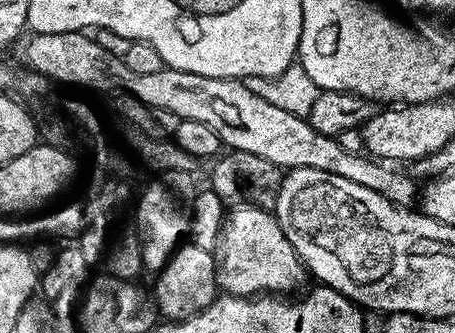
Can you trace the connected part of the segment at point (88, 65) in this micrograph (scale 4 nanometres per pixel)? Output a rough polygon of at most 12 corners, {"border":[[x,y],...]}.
{"border":[[87,32],[32,33],[31,72],[206,123],[221,146],[415,206],[407,172],[350,155],[243,80],[134,75]]}

